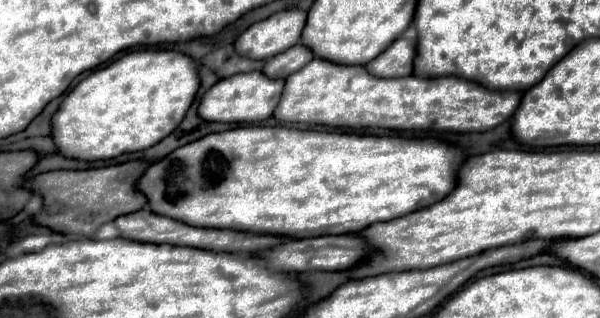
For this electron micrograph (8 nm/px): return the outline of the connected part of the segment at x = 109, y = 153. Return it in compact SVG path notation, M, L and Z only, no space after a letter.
M174 49L132 51L74 87L52 119L52 137L62 155L86 161L144 151L182 123L198 89L198 63L190 55Z

